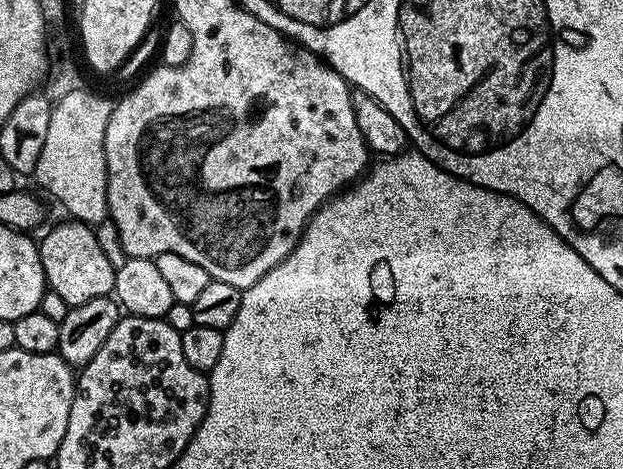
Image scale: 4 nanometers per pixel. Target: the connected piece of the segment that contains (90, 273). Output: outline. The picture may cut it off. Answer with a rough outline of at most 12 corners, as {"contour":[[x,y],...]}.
{"contour":[[92,225],[40,239],[48,289],[72,308],[113,294],[115,262]]}

